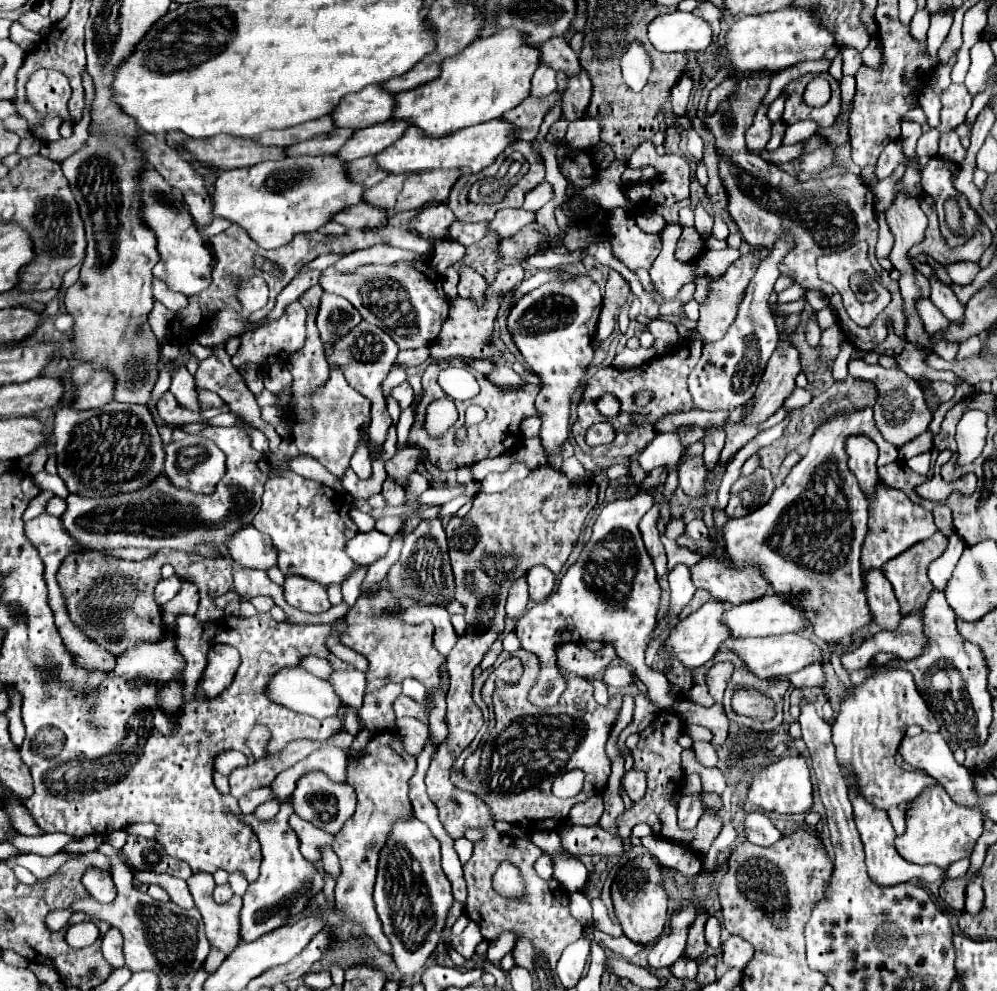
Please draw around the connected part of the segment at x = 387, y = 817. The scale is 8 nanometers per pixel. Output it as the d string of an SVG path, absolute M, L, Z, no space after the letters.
M390 731L376 735L360 755L356 755L354 759L348 759L346 781L356 789L358 803L356 803L356 813L336 833L336 839L334 839L334 845L332 845L334 853L340 857L340 865L342 865L342 875L336 883L336 911L342 911L348 919L360 923L366 929L366 933L374 939L378 949L382 953L390 955L390 957L392 957L392 945L388 943L386 935L382 935L382 923L376 915L374 901L372 901L372 887L376 883L376 865L378 865L378 859L380 859L380 851L382 851L384 843L388 841L388 831L392 831L392 823L404 821L404 819L414 815L412 803L408 799L408 781L414 775L414 771L416 771L416 757L406 751L402 737L398 733L390 733Z

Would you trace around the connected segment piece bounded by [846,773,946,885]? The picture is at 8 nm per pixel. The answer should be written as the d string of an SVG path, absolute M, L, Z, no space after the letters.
M848 773L846 775L846 783L850 787L850 801L852 801L852 807L854 807L854 821L856 821L856 827L860 831L860 837L862 837L862 843L864 843L864 851L866 851L866 865L868 865L868 875L872 877L874 883L878 885L900 885L900 883L906 883L906 881L920 881L920 883L936 883L936 881L944 881L946 875L944 875L944 869L936 867L936 865L914 865L914 863L908 863L904 861L898 851L894 849L894 827L886 815L886 811L882 809L876 809L872 807L864 795L858 791L856 787L856 779L854 779L854 773Z

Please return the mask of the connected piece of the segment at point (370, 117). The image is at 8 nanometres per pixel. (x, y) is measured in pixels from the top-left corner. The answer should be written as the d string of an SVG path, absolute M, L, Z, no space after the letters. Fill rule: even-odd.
M372 85L364 87L364 91L344 95L344 99L340 99L340 107L336 107L330 117L334 121L334 127L364 129L388 121L392 117L392 109L394 97L380 85Z

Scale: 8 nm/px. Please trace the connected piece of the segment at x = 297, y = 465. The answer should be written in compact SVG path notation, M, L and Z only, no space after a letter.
M300 454L291 459L289 461L289 469L306 479L322 483L338 491L338 493L344 492L339 480L310 455Z

